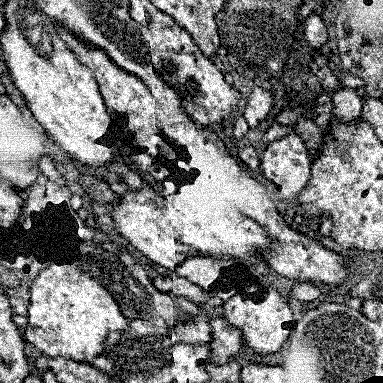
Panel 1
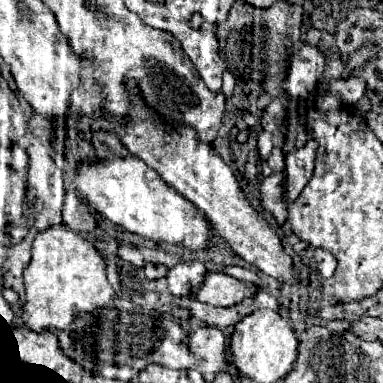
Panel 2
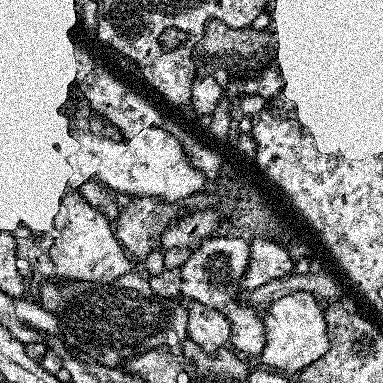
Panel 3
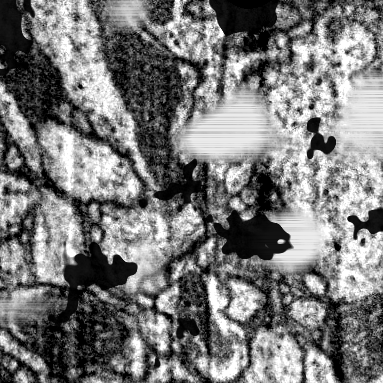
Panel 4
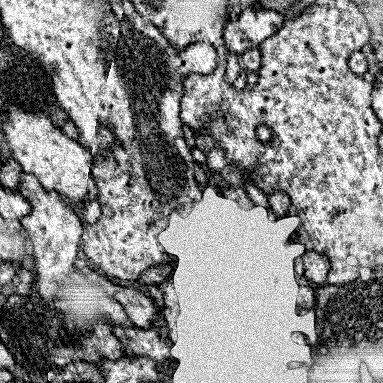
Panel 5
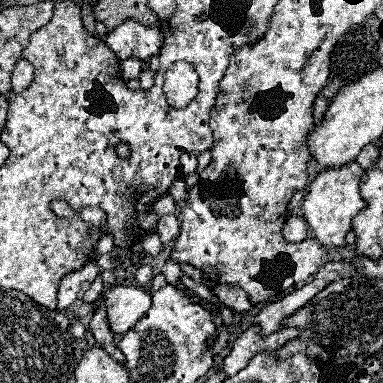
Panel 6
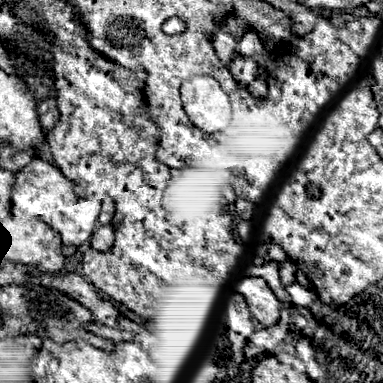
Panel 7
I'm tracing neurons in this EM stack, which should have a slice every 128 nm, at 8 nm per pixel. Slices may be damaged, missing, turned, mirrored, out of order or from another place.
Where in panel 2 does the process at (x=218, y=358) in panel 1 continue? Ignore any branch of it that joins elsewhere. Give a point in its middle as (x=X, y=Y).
(x=208, y=344)

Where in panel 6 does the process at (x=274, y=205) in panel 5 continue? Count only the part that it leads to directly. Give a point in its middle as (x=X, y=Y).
(x=96, y=216)

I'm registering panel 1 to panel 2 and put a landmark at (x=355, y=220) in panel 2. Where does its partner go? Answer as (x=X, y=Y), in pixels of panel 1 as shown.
(x=353, y=203)

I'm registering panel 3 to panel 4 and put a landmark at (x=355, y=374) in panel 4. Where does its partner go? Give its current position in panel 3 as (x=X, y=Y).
(x=380, y=351)

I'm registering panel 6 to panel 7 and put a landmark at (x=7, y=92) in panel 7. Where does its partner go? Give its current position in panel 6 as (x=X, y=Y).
(x=370, y=86)

